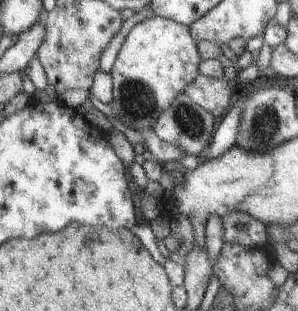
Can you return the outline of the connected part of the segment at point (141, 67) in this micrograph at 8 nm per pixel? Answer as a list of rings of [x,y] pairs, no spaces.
[[[153,16],[139,22],[127,34],[112,69],[113,112],[125,126],[148,134],[160,114],[172,106],[173,99],[187,91],[198,76],[197,44],[186,25]]]

